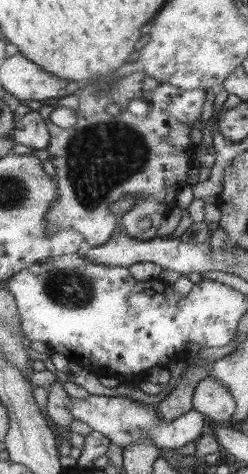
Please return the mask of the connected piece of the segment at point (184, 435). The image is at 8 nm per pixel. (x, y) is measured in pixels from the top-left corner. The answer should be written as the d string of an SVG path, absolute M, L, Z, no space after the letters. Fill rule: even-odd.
M89 394L87 398L81 400L70 397L67 411L72 415L72 419L86 423L93 431L101 433L111 443L121 448L138 439L153 440L157 450L165 447L171 447L171 449L182 447L206 432L207 425L204 415L194 410L166 422L160 418L153 405L141 404L123 396L105 397Z

